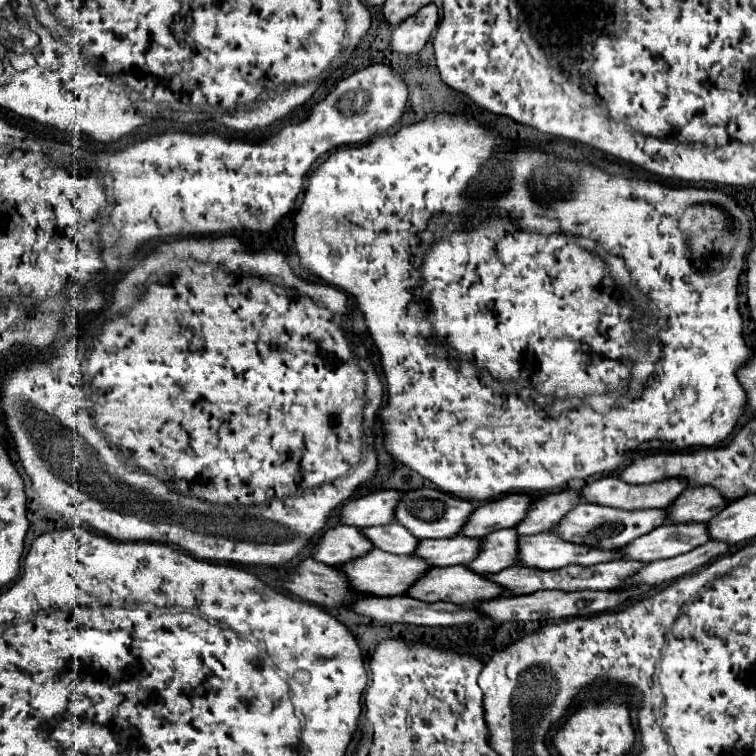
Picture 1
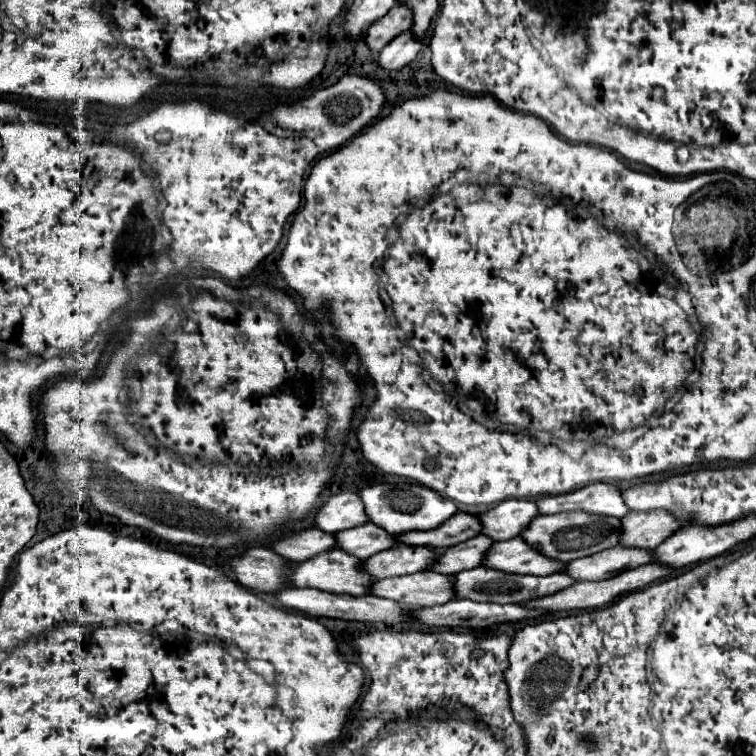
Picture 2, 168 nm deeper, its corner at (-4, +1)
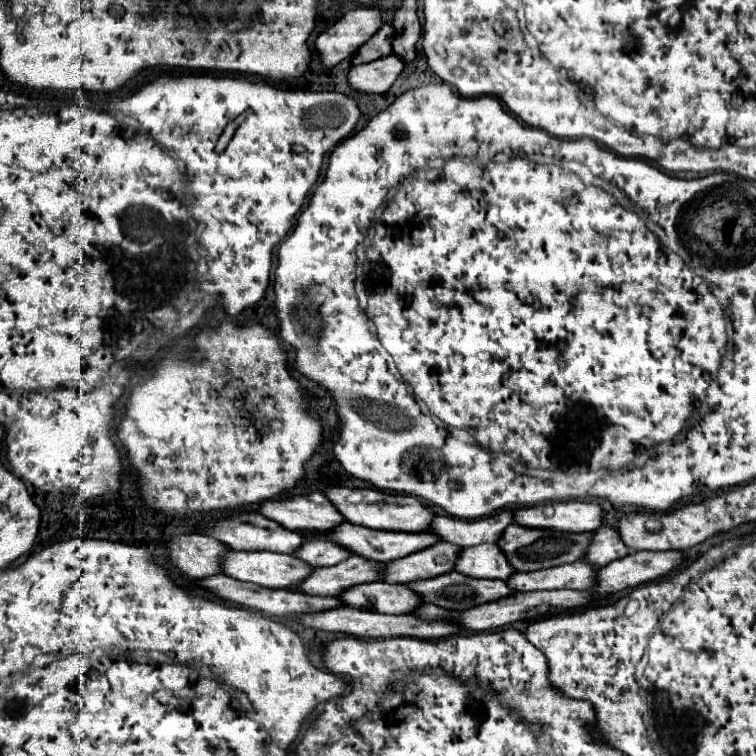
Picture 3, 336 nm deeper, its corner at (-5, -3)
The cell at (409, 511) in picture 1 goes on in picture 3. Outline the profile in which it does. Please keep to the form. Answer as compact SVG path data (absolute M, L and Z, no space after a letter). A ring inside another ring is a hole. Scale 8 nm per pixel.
M331 487L325 491L331 503L343 513L349 523L363 525L369 529L385 529L385 531L427 531L427 523L435 519L431 507L423 505L413 495L395 495L387 491L379 491L373 487L357 489L357 487Z

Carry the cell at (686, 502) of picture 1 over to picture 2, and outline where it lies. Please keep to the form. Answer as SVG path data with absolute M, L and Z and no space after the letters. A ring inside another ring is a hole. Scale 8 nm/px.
M634 511L626 513L622 519L622 533L620 533L620 545L622 547L636 547L636 549L654 549L658 547L658 543L662 543L668 535L672 535L674 531L678 531L678 523L674 523L674 519L670 519L670 515L666 515L666 511L648 511L646 515L638 513L634 515Z

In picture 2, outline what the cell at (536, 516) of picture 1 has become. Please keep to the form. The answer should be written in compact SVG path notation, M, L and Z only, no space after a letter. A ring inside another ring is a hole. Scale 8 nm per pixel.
M508 499L478 515L482 525L482 535L492 541L504 541L518 537L524 531L526 523L538 515L538 507L528 499Z

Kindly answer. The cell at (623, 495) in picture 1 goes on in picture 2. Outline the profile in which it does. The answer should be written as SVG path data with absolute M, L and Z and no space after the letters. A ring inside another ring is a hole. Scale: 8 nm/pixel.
M592 483L592 485L586 485L572 493L566 493L566 495L538 497L536 505L538 505L540 515L586 511L590 515L624 517L628 513L626 505L622 503L620 491L608 483Z

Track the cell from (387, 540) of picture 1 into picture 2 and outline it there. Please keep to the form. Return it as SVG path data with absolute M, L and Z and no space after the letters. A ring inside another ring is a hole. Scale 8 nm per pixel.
M364 523L354 529L338 531L334 535L334 547L342 549L356 559L368 559L370 555L376 555L378 551L384 551L386 547L394 547L394 535L380 531L380 527L374 527L374 523Z

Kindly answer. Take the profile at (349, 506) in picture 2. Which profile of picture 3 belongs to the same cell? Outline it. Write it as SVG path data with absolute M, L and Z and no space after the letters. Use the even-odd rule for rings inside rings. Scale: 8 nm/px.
M323 493L265 501L259 511L261 515L275 519L283 527L289 527L303 535L323 535L323 531L331 531L331 527L345 523L343 515L331 507L331 501Z

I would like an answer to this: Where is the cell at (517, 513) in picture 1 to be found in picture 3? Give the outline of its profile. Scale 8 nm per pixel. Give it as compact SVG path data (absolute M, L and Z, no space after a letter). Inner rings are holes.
M343 523L335 527L325 539L331 539L355 555L363 555L375 561L393 561L399 557L407 557L423 547L431 547L439 543L431 533L401 533L401 531L375 531L367 527L359 527L353 523Z

